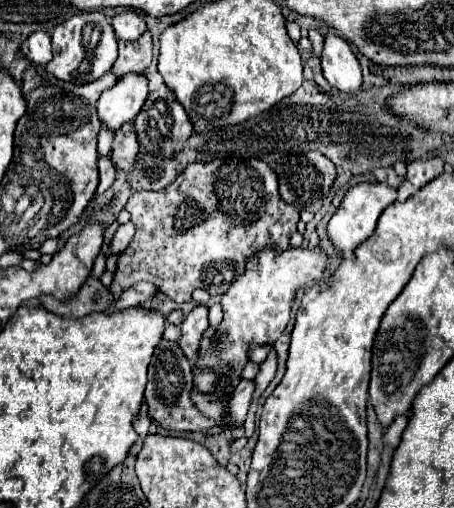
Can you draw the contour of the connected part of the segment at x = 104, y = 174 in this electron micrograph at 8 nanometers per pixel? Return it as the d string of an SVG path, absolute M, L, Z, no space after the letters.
M102 156L102 158L98 160L98 166L100 166L100 184L98 184L98 194L102 194L102 192L106 192L106 190L112 186L116 168L114 168L110 156Z

